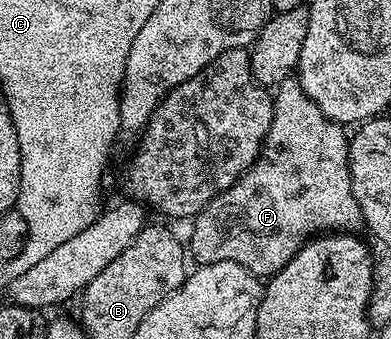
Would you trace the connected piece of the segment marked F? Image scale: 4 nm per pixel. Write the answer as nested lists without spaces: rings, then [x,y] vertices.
[[[289,78],[283,80],[275,89],[272,96],[272,121],[270,122],[270,130],[266,134],[264,144],[260,147],[260,154],[247,172],[240,175],[240,179],[235,180],[225,192],[218,194],[218,198],[214,198],[206,205],[202,211],[196,215],[191,221],[192,224],[192,248],[190,244],[190,256],[196,259],[197,265],[213,264],[214,262],[238,262],[238,266],[242,266],[246,270],[250,270],[257,278],[270,278],[278,270],[282,270],[286,266],[286,262],[290,260],[293,254],[304,247],[309,240],[321,234],[352,234],[363,225],[364,219],[360,213],[358,202],[354,198],[354,190],[350,182],[350,172],[348,170],[348,142],[349,137],[344,136],[345,129],[341,125],[335,124],[330,118],[326,118],[322,114],[322,110],[318,110],[318,106],[307,96],[302,90],[299,79]]]

